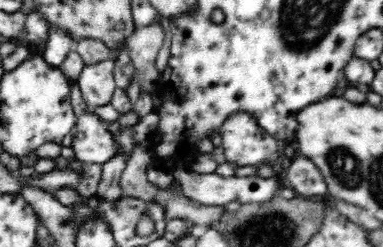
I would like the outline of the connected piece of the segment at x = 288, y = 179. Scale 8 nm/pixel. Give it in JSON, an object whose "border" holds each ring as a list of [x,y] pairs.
{"border":[[[295,157],[286,162],[283,181],[294,189],[297,195],[321,195],[328,191],[324,177],[317,165],[307,157]]]}

